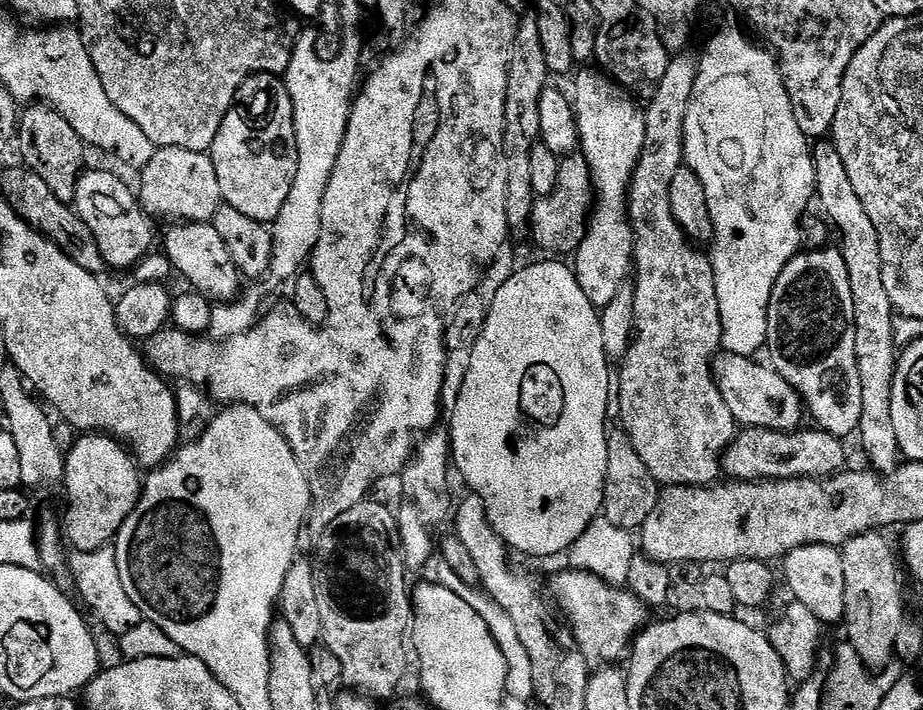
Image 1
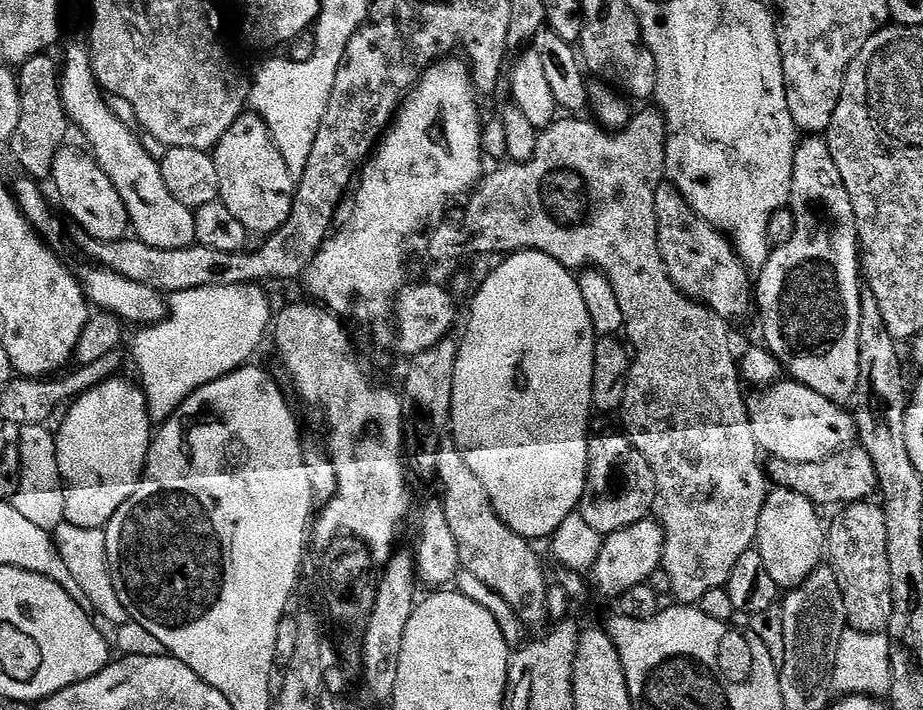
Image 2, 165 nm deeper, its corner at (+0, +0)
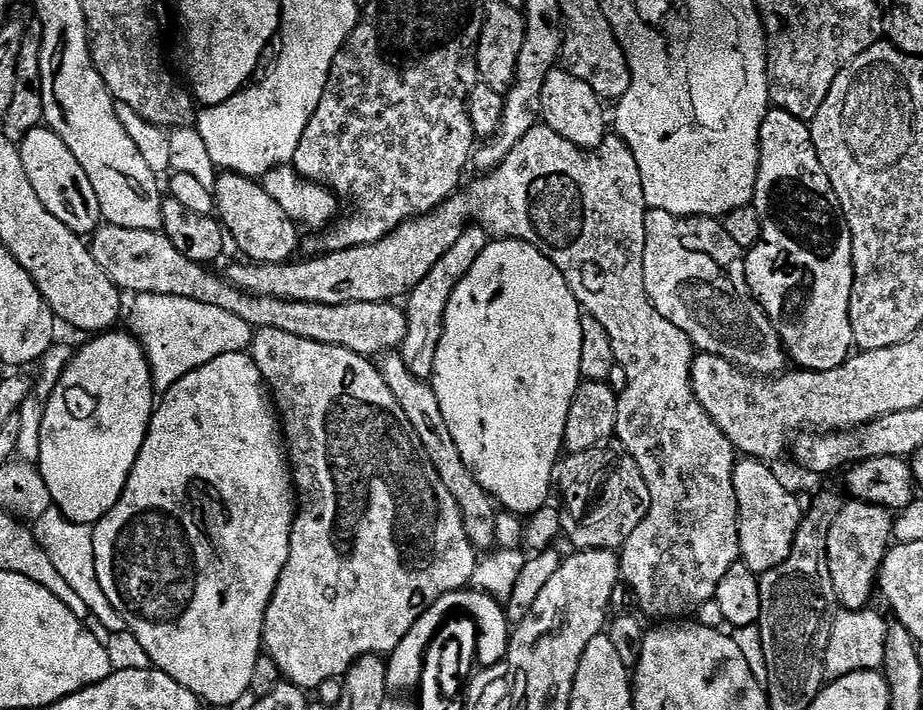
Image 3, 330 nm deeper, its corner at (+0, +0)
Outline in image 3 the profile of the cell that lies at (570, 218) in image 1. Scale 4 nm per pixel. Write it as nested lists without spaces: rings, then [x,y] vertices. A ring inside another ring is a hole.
[[[537,126],[530,129],[521,138],[518,146],[514,146],[514,150],[510,150],[510,154],[506,154],[506,158],[496,169],[476,179],[480,180],[474,181],[469,188],[467,186],[461,187],[449,200],[442,202],[434,212],[428,212],[417,220],[405,220],[404,224],[394,229],[389,236],[373,244],[363,244],[337,252],[316,254],[311,258],[304,258],[308,260],[297,259],[295,262],[287,264],[243,262],[244,264],[236,264],[229,272],[226,272],[226,278],[236,288],[240,288],[243,292],[248,292],[252,296],[269,296],[270,298],[293,300],[294,302],[314,302],[326,306],[342,306],[354,302],[378,302],[382,304],[396,302],[407,297],[408,293],[414,290],[414,286],[418,286],[418,282],[422,282],[422,278],[426,278],[426,274],[430,274],[430,270],[438,262],[438,258],[442,258],[446,254],[446,250],[450,250],[450,246],[458,240],[460,233],[473,222],[483,228],[489,237],[521,240],[537,248],[560,271],[562,278],[566,278],[566,282],[570,286],[574,298],[580,303],[581,309],[587,315],[593,316],[598,322],[602,322],[602,330],[606,330],[606,334],[610,334],[610,346],[614,346],[614,358],[619,371],[624,371],[624,380],[628,383],[624,392],[622,388],[618,396],[618,422],[616,423],[615,439],[620,440],[621,446],[624,447],[621,449],[626,455],[634,458],[634,462],[638,462],[638,470],[642,470],[642,478],[646,478],[646,486],[650,490],[650,510],[638,526],[638,530],[634,530],[634,534],[630,534],[630,538],[624,543],[624,547],[619,553],[620,575],[623,583],[625,585],[628,583],[632,587],[632,592],[636,595],[641,610],[646,615],[653,616],[656,622],[672,622],[677,618],[691,617],[698,612],[703,603],[715,597],[718,584],[725,577],[726,572],[740,560],[740,511],[738,510],[738,498],[732,481],[738,463],[738,453],[726,438],[726,434],[722,434],[722,430],[718,430],[718,426],[712,421],[710,414],[706,414],[706,410],[702,410],[702,406],[694,394],[692,389],[694,349],[690,338],[682,330],[678,330],[678,326],[674,326],[674,322],[666,322],[666,318],[654,308],[650,298],[647,297],[646,286],[643,285],[643,247],[646,246],[644,214],[646,205],[642,194],[642,174],[638,174],[638,162],[634,162],[634,154],[628,149],[626,142],[615,134],[608,134],[597,148],[589,150],[579,148],[574,142],[567,141],[566,138],[547,126]]]

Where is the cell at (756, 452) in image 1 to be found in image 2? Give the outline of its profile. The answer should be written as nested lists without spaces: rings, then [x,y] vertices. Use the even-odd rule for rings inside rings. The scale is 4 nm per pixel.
[[[859,446],[849,447],[834,456],[827,456],[818,462],[786,462],[785,460],[772,460],[766,468],[777,489],[793,492],[796,496],[806,498],[810,503],[823,506],[823,504],[859,504],[875,497],[878,492],[874,462],[870,462],[870,454]]]

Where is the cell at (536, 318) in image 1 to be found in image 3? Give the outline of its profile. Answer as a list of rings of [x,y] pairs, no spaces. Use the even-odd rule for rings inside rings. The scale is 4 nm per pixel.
[[[493,239],[480,254],[462,282],[454,286],[454,294],[450,294],[450,302],[446,306],[446,318],[442,330],[442,342],[438,342],[438,354],[434,354],[434,370],[431,386],[438,398],[438,406],[442,406],[442,418],[446,418],[446,426],[450,426],[450,438],[454,438],[454,446],[458,446],[460,460],[466,462],[470,474],[485,488],[501,509],[514,512],[521,518],[528,518],[533,512],[547,505],[548,495],[554,492],[554,477],[565,451],[564,435],[566,434],[566,418],[570,414],[570,406],[574,402],[574,394],[579,390],[582,377],[582,309],[574,298],[566,278],[547,260],[534,246],[521,240]]]

